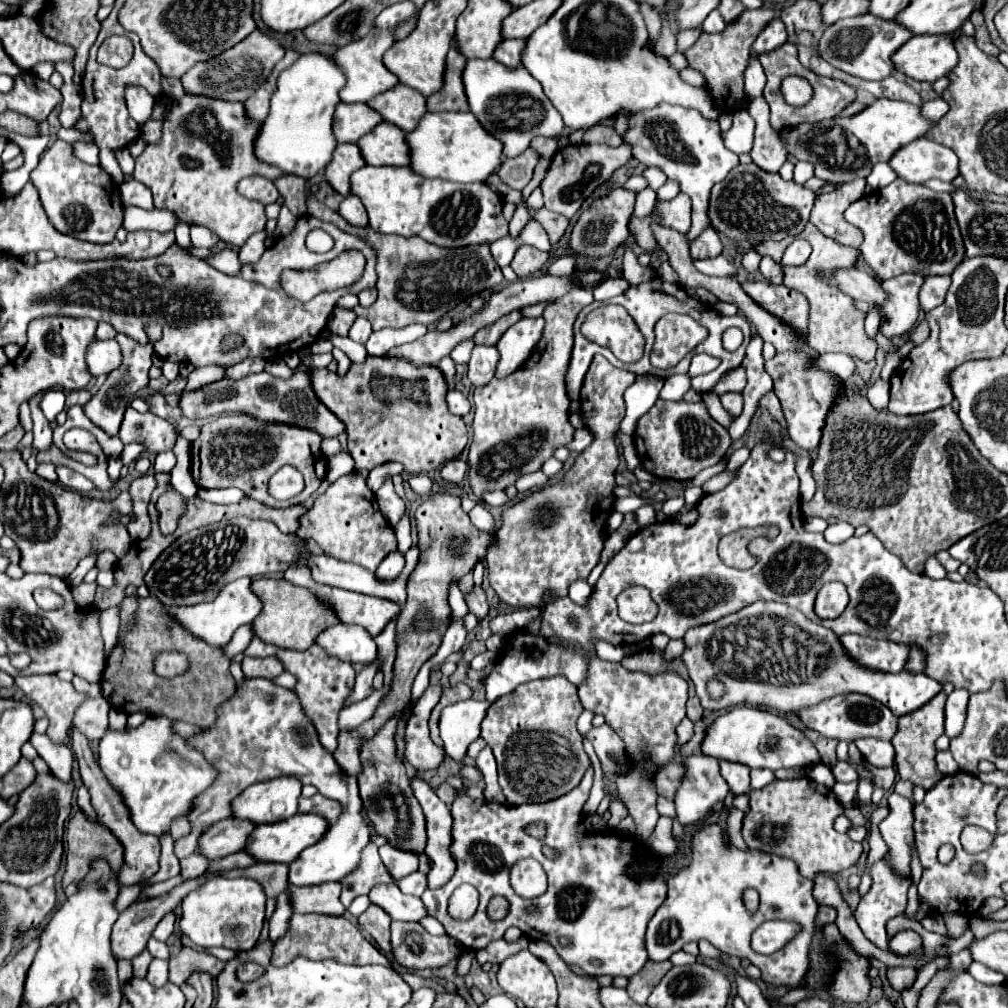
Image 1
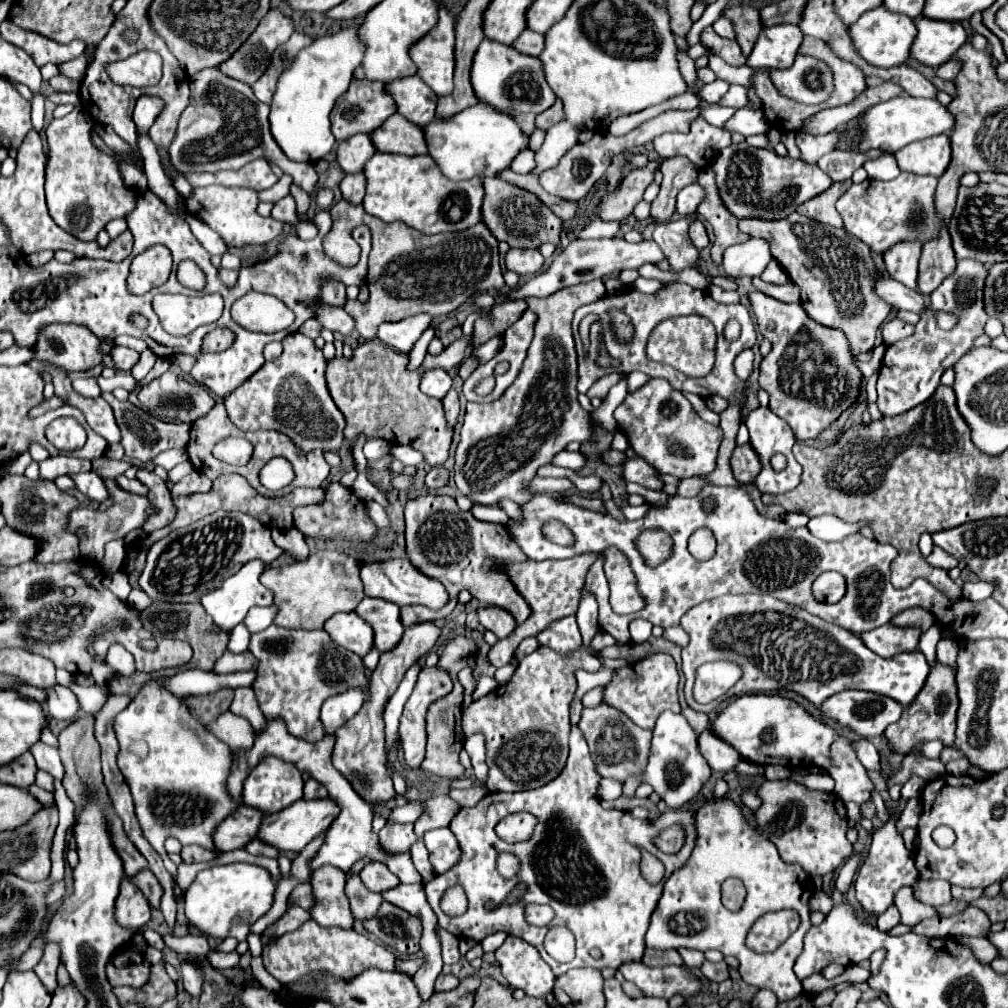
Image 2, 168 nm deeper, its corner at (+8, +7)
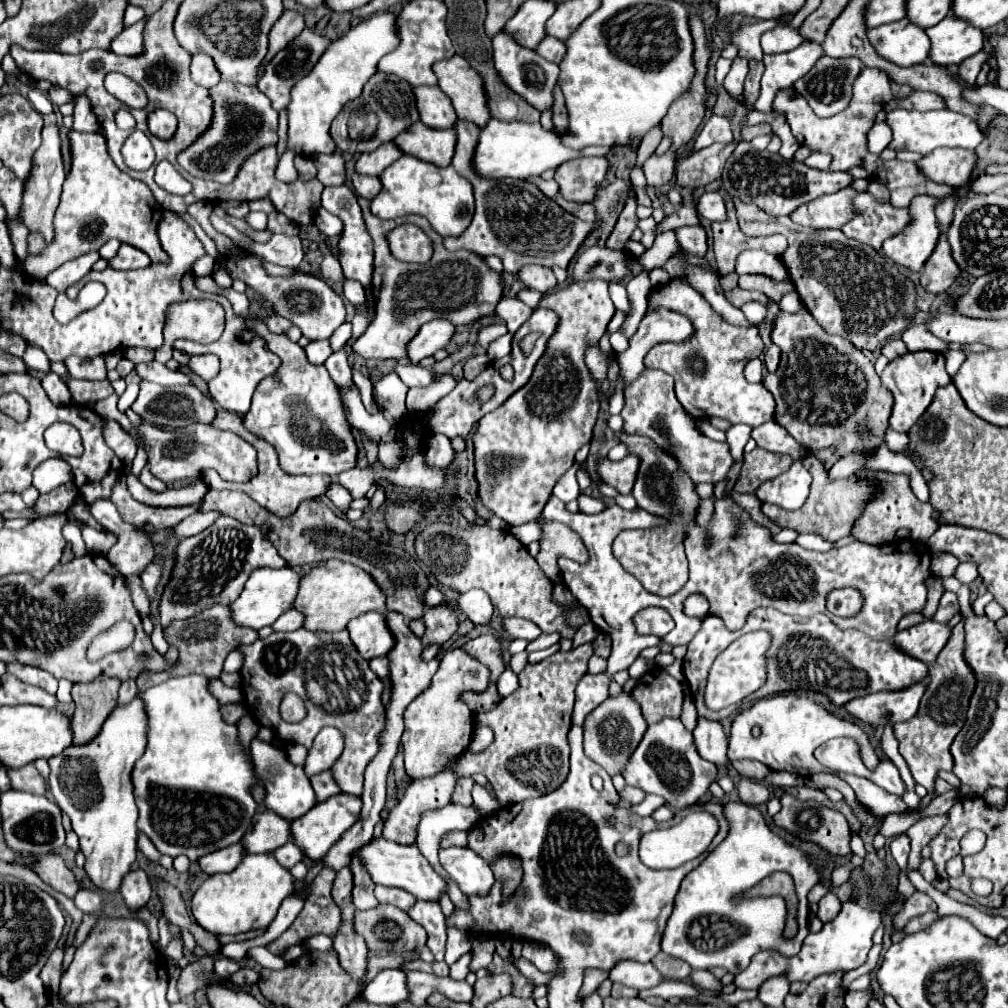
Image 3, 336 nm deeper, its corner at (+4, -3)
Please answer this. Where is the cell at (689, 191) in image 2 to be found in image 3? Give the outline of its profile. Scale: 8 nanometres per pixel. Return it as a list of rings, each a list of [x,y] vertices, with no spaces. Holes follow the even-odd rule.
[[[704,192],[696,202],[696,212],[698,212],[698,216],[702,216],[702,218],[706,218],[710,222],[726,218],[724,200],[720,198],[718,192]]]

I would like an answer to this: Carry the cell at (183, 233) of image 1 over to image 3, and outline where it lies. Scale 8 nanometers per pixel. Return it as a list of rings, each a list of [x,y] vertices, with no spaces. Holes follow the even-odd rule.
[[[156,108],[148,114],[148,130],[158,138],[170,138],[176,130],[176,118],[172,112]]]

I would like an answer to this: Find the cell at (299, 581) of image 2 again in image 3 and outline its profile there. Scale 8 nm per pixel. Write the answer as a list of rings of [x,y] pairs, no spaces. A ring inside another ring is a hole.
[[[330,560],[330,568],[320,564],[300,578],[294,608],[304,614],[304,630],[338,632],[344,630],[346,624],[360,614],[366,614],[370,610],[380,614],[386,612],[386,598],[368,572],[342,560]]]

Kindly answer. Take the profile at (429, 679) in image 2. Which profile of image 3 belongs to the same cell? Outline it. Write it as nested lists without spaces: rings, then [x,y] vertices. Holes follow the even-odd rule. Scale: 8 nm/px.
[[[460,648],[448,650],[442,660],[432,684],[414,698],[414,702],[404,712],[406,730],[402,734],[402,748],[404,748],[404,766],[406,774],[414,778],[428,778],[438,774],[446,760],[452,756],[460,756],[466,752],[470,742],[470,724],[472,712],[468,710],[466,702],[460,702],[458,696],[464,690],[482,692],[488,686],[488,668],[470,654]]]

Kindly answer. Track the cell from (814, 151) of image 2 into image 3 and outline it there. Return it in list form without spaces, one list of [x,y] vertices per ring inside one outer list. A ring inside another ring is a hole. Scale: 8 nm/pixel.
[[[880,122],[880,124],[874,124],[868,132],[868,152],[872,150],[872,154],[880,154],[888,142],[892,140],[892,130],[888,128],[886,122]]]

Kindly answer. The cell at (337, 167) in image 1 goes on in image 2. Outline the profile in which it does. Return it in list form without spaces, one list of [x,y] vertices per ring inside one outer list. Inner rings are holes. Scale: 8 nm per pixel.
[[[356,134],[338,146],[338,164],[346,174],[362,172],[364,164],[376,154],[368,134]]]

